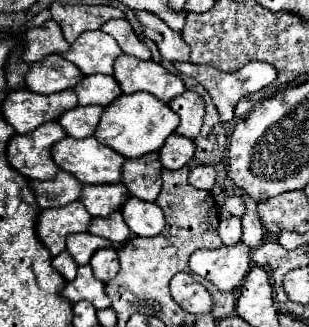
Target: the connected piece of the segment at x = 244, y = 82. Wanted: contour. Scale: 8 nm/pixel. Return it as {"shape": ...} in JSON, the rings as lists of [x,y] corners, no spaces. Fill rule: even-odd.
{"shape":[[[174,62],[174,68],[182,74],[188,74],[188,76],[196,78],[206,88],[206,92],[210,94],[214,106],[218,108],[218,114],[220,114],[222,122],[230,122],[234,118],[234,106],[242,96],[254,94],[254,92],[262,90],[264,86],[268,86],[276,80],[276,70],[268,62],[250,62],[242,70],[232,72],[232,74],[220,72],[218,68],[212,68],[212,66],[206,66],[206,64],[192,64],[192,62]]]}

